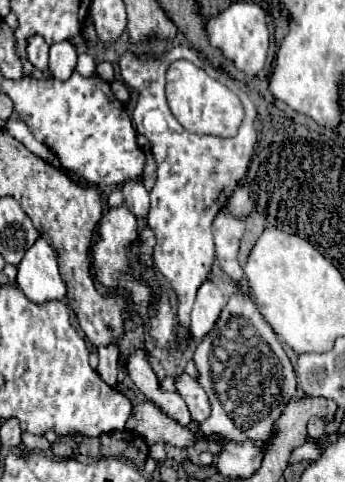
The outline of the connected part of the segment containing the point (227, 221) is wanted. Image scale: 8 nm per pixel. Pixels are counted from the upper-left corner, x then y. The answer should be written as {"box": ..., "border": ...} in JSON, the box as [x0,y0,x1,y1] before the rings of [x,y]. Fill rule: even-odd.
{"box":[212,209,244,280],"border":[[[223,209],[218,212],[212,223],[216,258],[219,258],[221,268],[233,280],[239,280],[243,276],[243,270],[237,262],[237,252],[239,252],[244,231],[244,221],[233,215],[226,214]]]}

